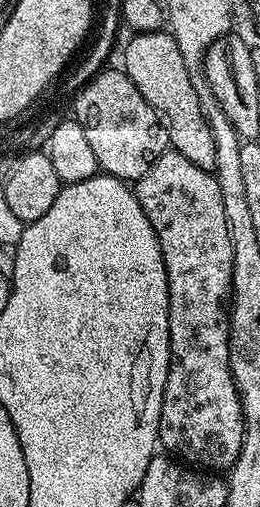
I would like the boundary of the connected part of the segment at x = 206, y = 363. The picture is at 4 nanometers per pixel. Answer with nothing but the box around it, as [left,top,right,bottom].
[132,152,244,472]

